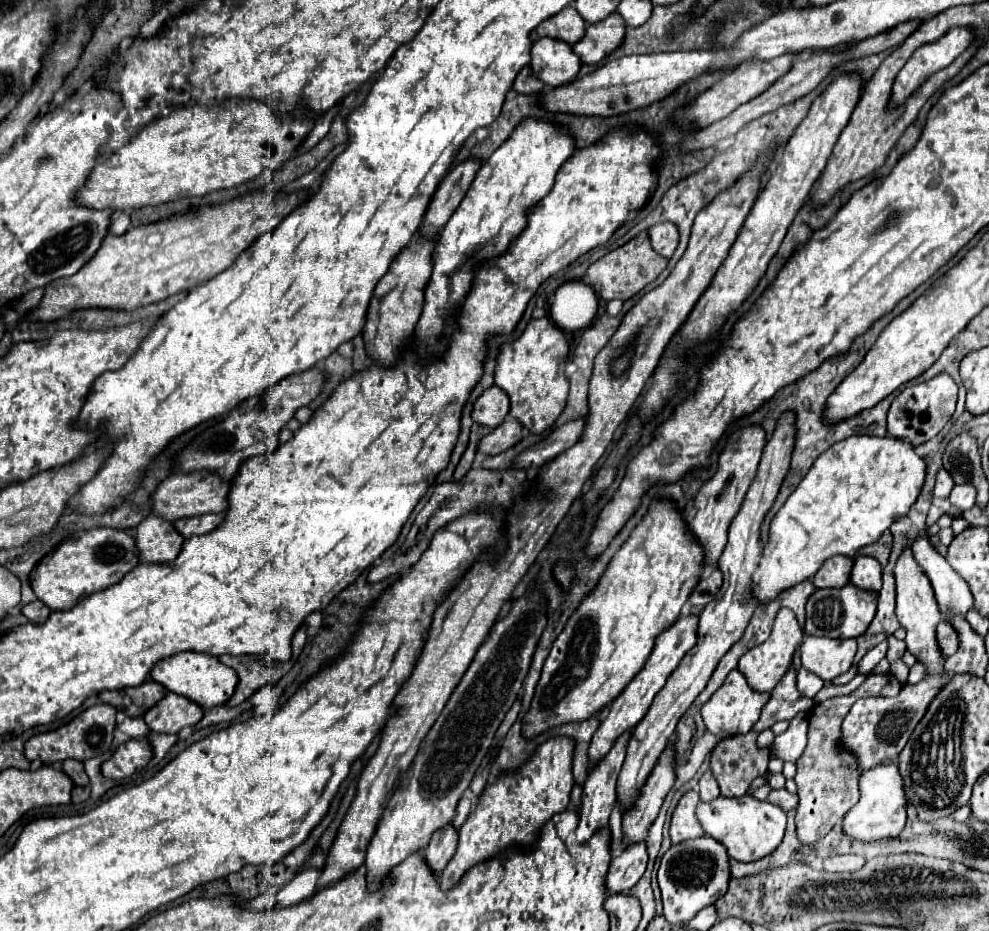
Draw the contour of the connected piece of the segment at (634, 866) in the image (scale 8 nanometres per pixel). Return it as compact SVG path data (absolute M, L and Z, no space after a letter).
M644 842L627 846L621 855L612 857L606 874L606 894L628 892L644 874L648 864L648 854Z

